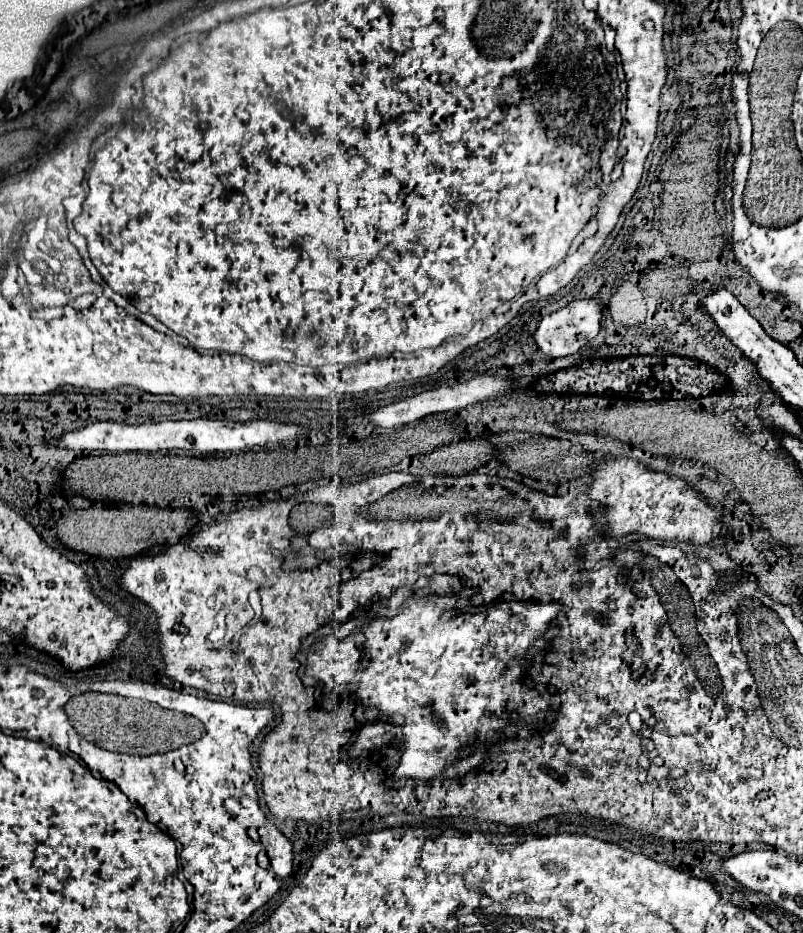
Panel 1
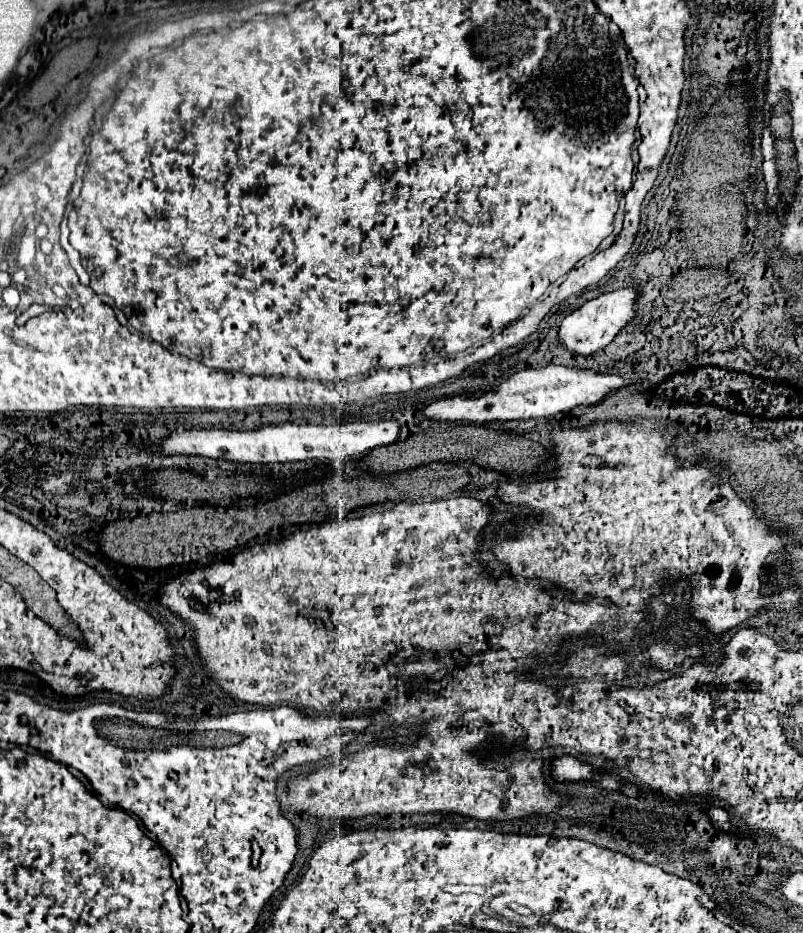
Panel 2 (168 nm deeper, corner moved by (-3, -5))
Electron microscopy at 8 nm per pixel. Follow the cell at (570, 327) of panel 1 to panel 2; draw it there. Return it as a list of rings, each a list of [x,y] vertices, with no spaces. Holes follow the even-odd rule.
[[[621,288],[615,292],[607,292],[599,298],[593,298],[589,302],[585,302],[581,308],[577,308],[575,312],[571,312],[561,328],[559,328],[559,340],[567,346],[567,350],[573,350],[577,354],[593,354],[601,348],[605,348],[607,344],[611,344],[611,340],[627,326],[635,320],[639,308],[637,308],[637,288]]]

